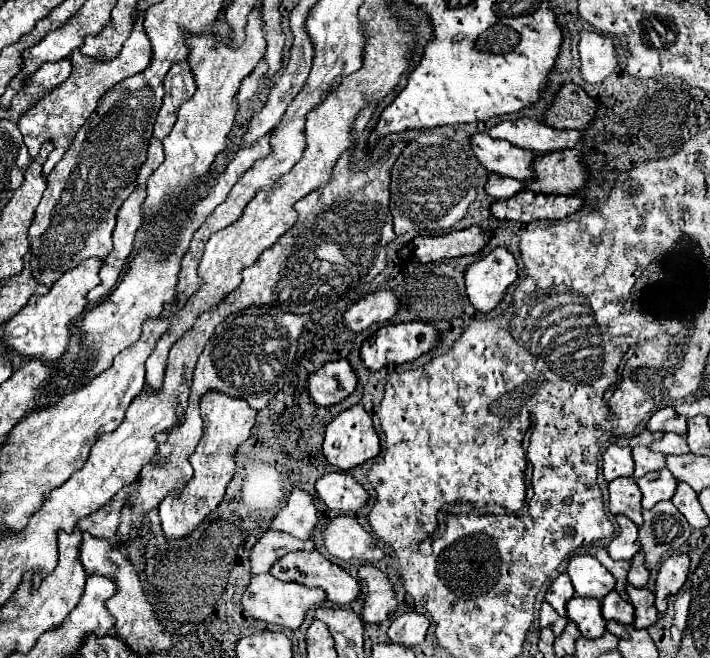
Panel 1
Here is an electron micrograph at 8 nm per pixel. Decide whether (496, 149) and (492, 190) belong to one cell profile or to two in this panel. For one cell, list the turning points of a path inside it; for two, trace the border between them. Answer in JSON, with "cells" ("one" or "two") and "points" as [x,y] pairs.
{"cells":"two","points":[[490,173],[499,174],[499,176],[506,176],[509,178],[515,178],[515,180],[522,180],[526,183]]}

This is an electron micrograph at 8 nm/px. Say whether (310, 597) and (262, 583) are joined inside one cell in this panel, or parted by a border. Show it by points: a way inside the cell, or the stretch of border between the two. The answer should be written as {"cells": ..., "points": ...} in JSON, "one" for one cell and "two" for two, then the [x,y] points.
{"cells":"one","points":[[293,591]]}

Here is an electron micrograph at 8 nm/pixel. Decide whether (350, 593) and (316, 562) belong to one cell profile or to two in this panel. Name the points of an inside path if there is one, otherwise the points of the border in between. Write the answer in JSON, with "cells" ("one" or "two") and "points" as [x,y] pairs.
{"cells":"one","points":[[336,579]]}

